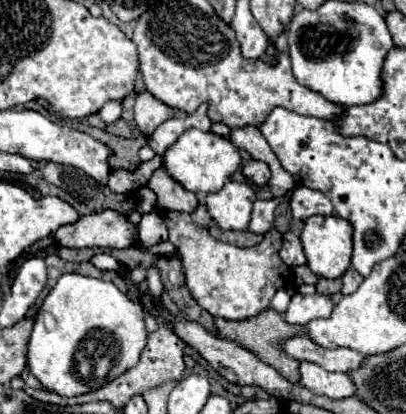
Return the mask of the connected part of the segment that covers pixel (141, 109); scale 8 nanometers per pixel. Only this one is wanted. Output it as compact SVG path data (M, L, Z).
M148 91L140 93L136 97L136 105L134 105L134 123L136 127L144 133L144 135L150 135L150 131L154 131L160 123L164 123L166 119L172 119L172 117L184 117L186 113L184 111L178 111L178 109L172 109L164 103L160 103L158 99L154 99Z

